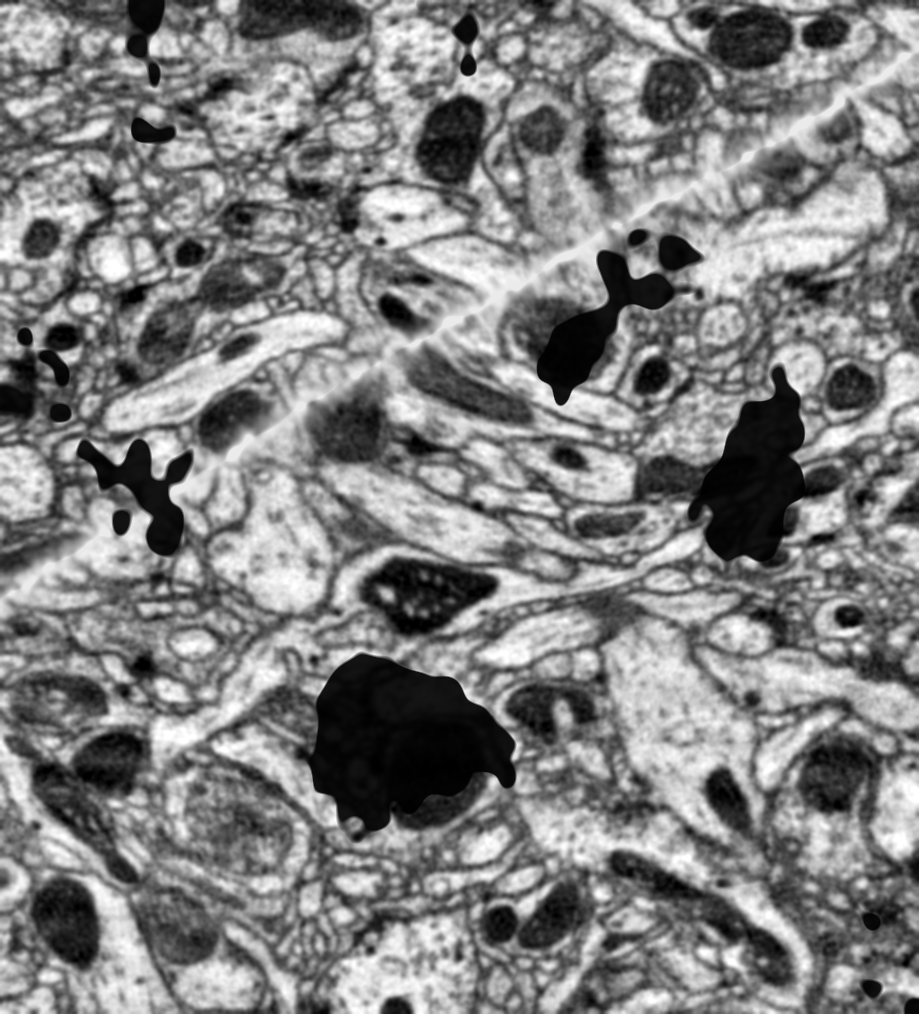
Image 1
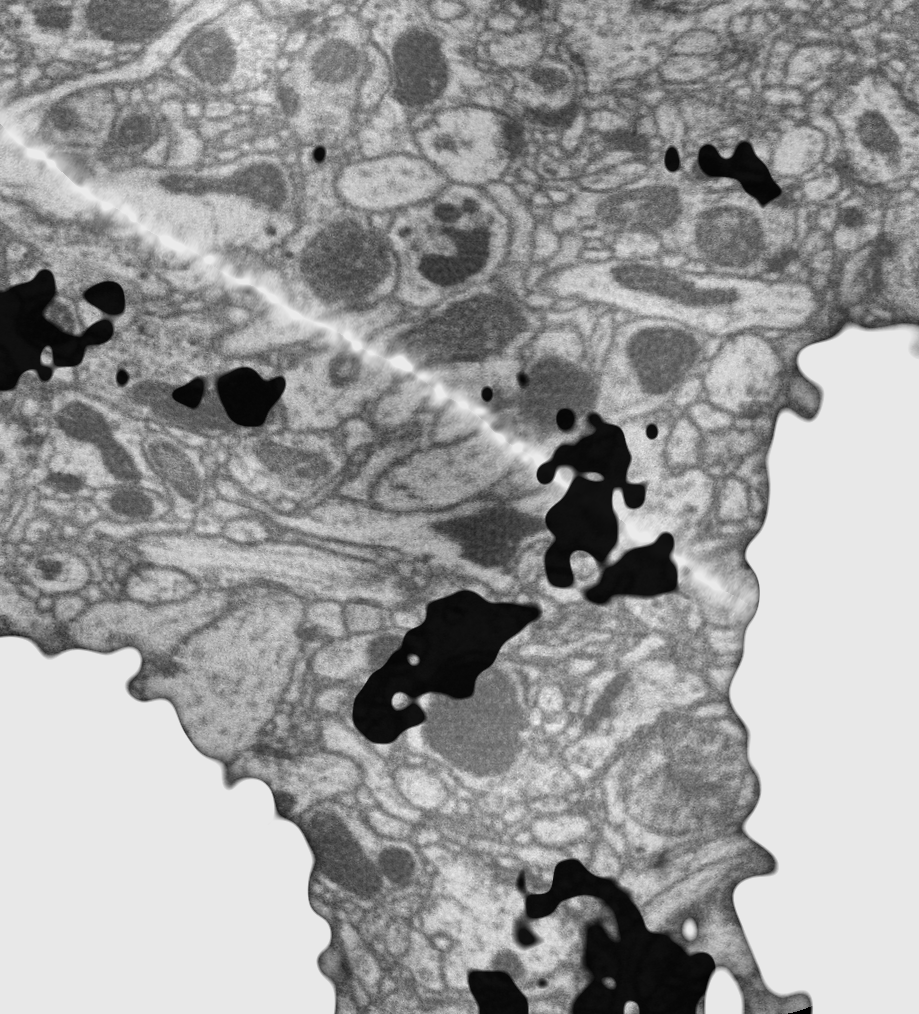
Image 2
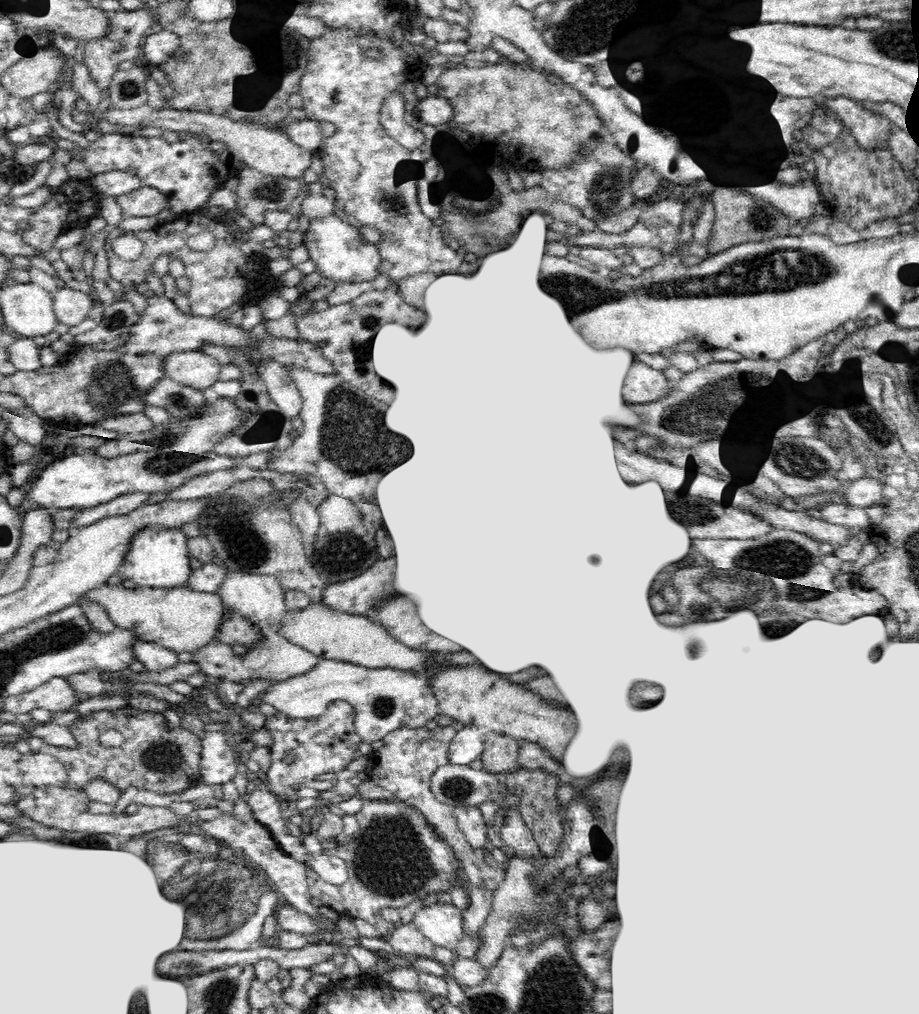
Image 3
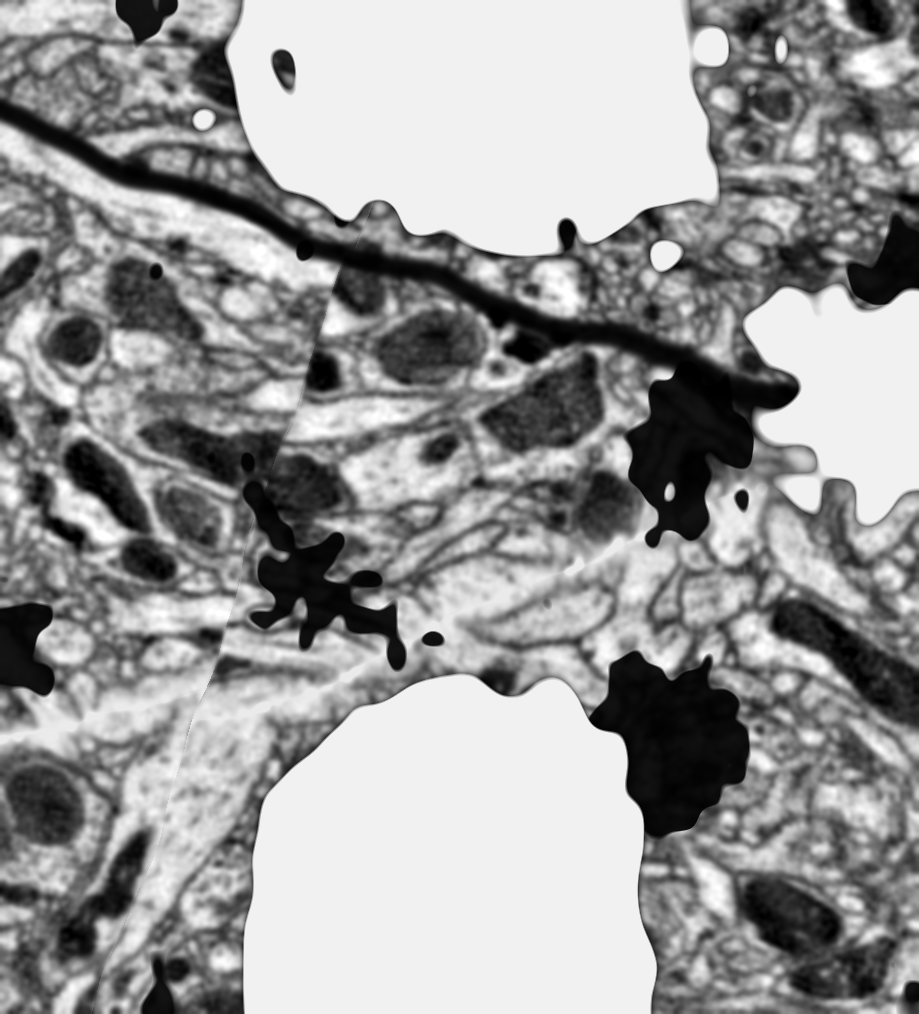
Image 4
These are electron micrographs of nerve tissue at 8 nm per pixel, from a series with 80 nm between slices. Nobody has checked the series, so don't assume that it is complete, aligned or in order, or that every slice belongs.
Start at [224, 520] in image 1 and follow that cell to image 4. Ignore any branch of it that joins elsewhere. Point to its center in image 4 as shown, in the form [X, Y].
[666, 606]

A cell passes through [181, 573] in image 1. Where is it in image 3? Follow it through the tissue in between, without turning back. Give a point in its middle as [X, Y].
[158, 657]

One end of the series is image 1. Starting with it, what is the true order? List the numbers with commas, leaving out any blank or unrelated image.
1, 2, 4, 3

